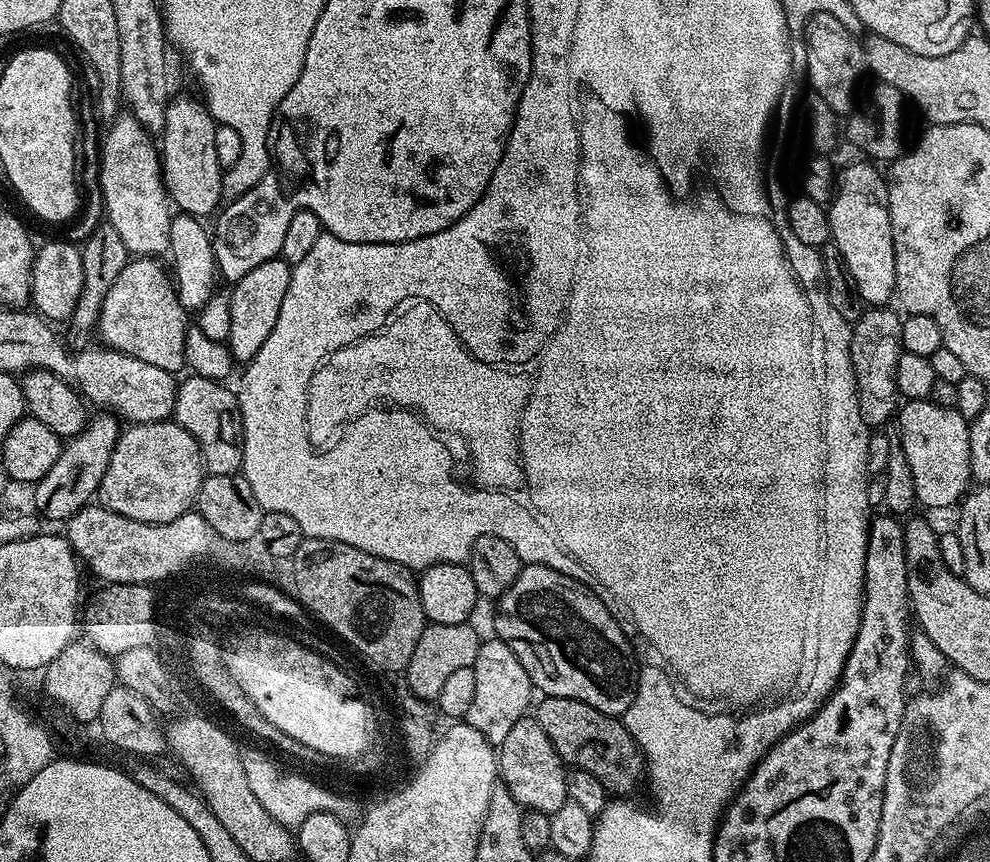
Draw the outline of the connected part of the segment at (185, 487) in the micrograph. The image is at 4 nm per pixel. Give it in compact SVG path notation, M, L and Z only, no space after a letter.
M171 419L149 424L134 424L125 427L120 437L116 439L114 450L110 454L110 466L106 466L106 474L102 474L98 504L99 507L114 514L122 514L122 518L134 518L134 522L147 524L174 522L174 518L186 514L195 505L196 495L205 475L198 442L181 424Z

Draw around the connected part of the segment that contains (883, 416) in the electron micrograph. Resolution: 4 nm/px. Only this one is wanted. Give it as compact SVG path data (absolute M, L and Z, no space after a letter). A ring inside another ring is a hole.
M872 306L862 314L862 318L855 321L852 334L852 345L850 346L850 358L854 366L854 374L858 382L858 398L860 399L860 409L862 418L868 423L869 429L877 430L888 419L895 417L898 412L898 393L896 388L896 367L899 364L899 358L902 353L900 343L902 342L902 319L899 311L891 312L888 306Z

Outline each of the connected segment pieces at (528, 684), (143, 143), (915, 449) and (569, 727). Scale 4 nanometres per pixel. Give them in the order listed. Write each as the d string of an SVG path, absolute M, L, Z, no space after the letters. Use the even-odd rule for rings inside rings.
M498 638L485 639L478 650L478 658L472 664L474 670L474 702L470 702L470 710L466 723L484 735L489 743L498 746L506 742L506 734L529 711L533 703L534 685L530 674L518 662L518 657L506 642ZM528 703L529 708L528 708Z
M130 114L117 115L107 128L100 148L100 192L104 195L107 223L118 230L133 257L160 258L170 246L170 222L174 215L164 189L161 153L157 145L152 145L153 137Z
M930 398L907 401L899 409L899 420L900 445L906 454L906 462L910 462L910 471L914 474L917 505L925 504L928 508L948 508L951 504L959 505L973 483L970 466L970 421L962 418L962 414L956 407L938 406Z
M544 696L541 704L534 708L534 718L542 730L546 730L546 738L554 746L565 765L581 768L602 782L608 793L624 798L636 787L641 787L646 776L646 761L640 753L640 747L626 730L623 719L606 714L602 710L594 710L586 702L578 702L574 698L558 698Z

